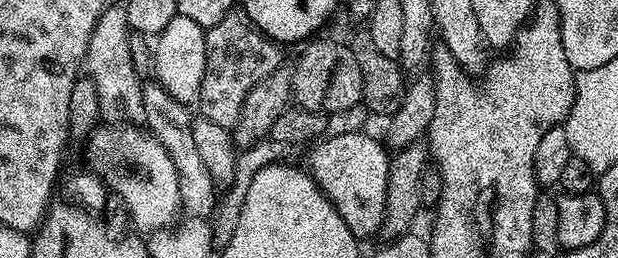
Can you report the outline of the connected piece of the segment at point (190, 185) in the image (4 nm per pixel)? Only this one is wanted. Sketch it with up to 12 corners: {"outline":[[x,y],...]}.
{"outline":[[144,84],[143,123],[173,159],[183,207],[211,217],[218,189],[194,146],[193,113]]}

